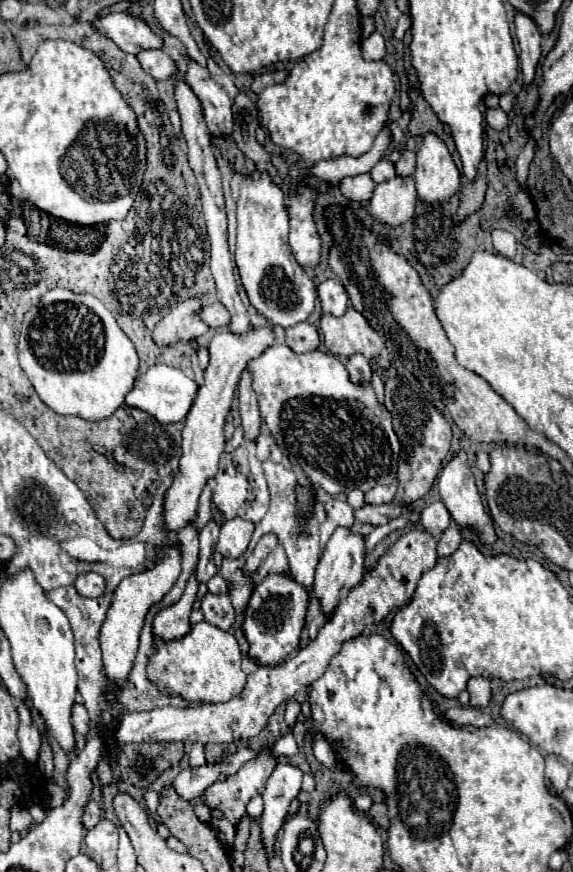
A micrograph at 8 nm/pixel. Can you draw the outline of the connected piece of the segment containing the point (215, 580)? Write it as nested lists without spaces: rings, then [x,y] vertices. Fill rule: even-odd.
[[[215,575],[215,577],[211,577],[209,579],[209,583],[207,583],[207,589],[211,591],[211,593],[217,593],[217,595],[225,595],[229,589],[227,589],[227,583],[223,581],[223,577],[221,575]]]

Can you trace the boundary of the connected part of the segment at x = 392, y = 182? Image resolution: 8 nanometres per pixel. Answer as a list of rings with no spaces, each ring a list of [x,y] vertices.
[[[413,175],[409,177],[393,177],[379,183],[371,197],[371,213],[377,221],[389,225],[405,223],[417,205],[417,189]]]

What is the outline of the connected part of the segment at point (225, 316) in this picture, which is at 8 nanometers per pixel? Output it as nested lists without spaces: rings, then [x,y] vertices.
[[[205,303],[199,311],[197,311],[197,315],[209,325],[209,327],[227,327],[227,323],[229,323],[229,313],[227,313],[227,309],[221,305],[221,303]]]

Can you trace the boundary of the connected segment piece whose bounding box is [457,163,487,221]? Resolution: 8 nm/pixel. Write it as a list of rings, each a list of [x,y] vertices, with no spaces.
[[[485,163],[479,165],[477,169],[477,177],[473,181],[469,181],[467,177],[463,177],[461,173],[461,205],[459,205],[459,211],[457,211],[457,219],[463,221],[467,215],[475,213],[481,203],[483,203],[483,197],[485,197],[485,187],[487,187],[487,179],[485,179]]]

